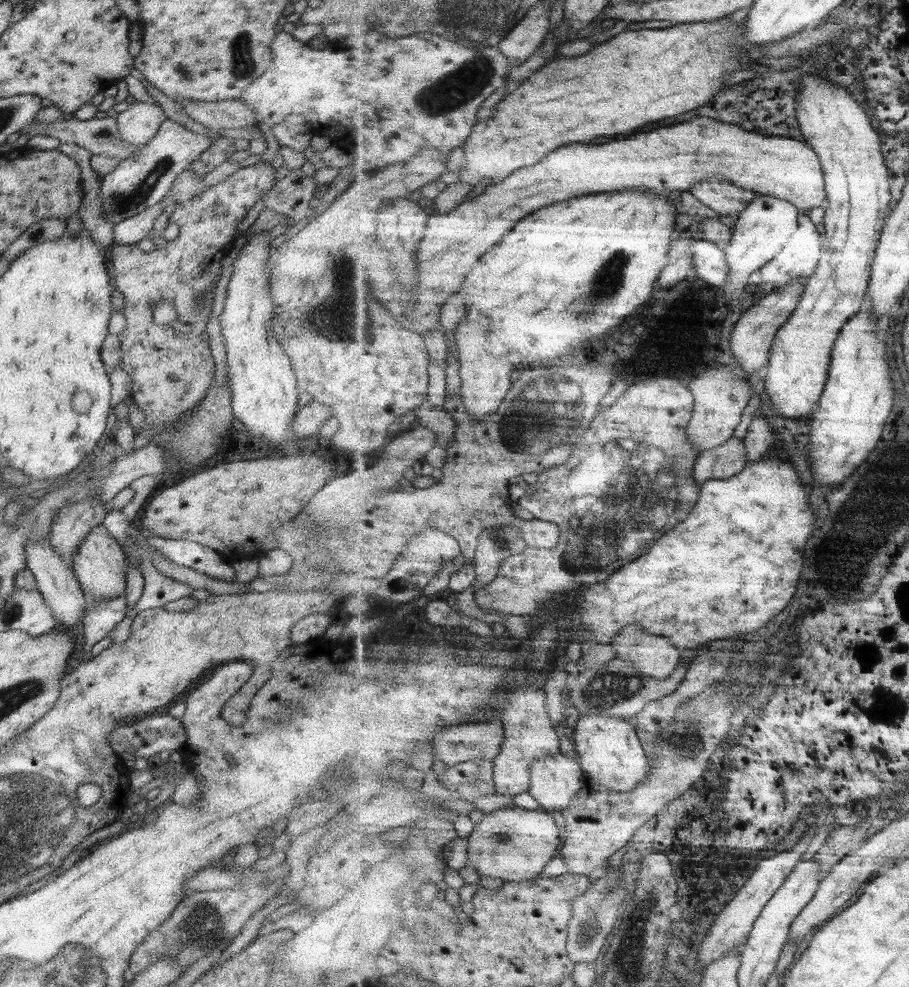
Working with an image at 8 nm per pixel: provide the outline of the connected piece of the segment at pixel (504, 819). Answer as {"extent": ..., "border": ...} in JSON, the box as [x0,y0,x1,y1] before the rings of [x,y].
{"extent":[469,807,565,882],"border":[[[505,807],[487,813],[484,822],[477,824],[476,830],[470,836],[469,860],[474,863],[481,874],[501,878],[504,882],[534,881],[536,876],[556,859],[562,852],[560,846],[565,834],[560,832],[554,816],[543,810],[527,810],[523,807]]]}

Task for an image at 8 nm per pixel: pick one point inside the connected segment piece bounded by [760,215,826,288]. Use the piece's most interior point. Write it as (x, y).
(800, 259)

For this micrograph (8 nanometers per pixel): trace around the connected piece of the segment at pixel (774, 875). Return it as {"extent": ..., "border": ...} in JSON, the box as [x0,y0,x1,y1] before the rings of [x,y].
{"extent":[701,838,814,968],"border":[[[801,838],[800,844],[796,848],[788,849],[788,852],[768,858],[760,864],[760,868],[756,870],[756,874],[750,878],[750,882],[744,886],[740,896],[730,904],[730,908],[724,912],[724,916],[720,916],[720,920],[716,926],[709,932],[708,938],[704,941],[704,946],[701,948],[701,960],[706,968],[715,960],[721,959],[727,955],[732,949],[738,949],[744,946],[751,937],[756,926],[756,921],[763,915],[764,909],[768,903],[776,896],[776,893],[782,888],[788,877],[796,870],[796,867],[804,860],[810,844],[814,838]]]}

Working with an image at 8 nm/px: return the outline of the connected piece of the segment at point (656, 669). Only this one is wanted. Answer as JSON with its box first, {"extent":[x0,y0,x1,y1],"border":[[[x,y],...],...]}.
{"extent":[614,624,682,680],"border":[[[630,624],[626,626],[614,640],[616,650],[620,650],[619,656],[630,663],[634,663],[643,673],[651,677],[664,680],[672,676],[676,669],[681,665],[682,649],[674,644],[672,640],[668,640],[666,636],[654,636],[648,630],[644,630],[638,624]]]}

